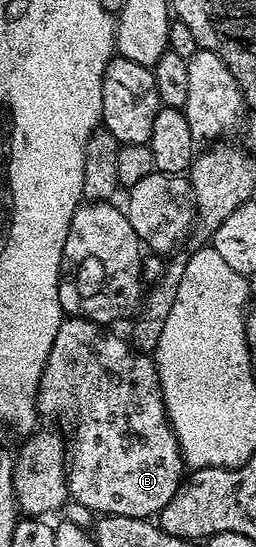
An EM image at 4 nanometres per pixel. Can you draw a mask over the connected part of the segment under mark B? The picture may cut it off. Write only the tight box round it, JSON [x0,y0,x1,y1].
[37,317,185,518]

